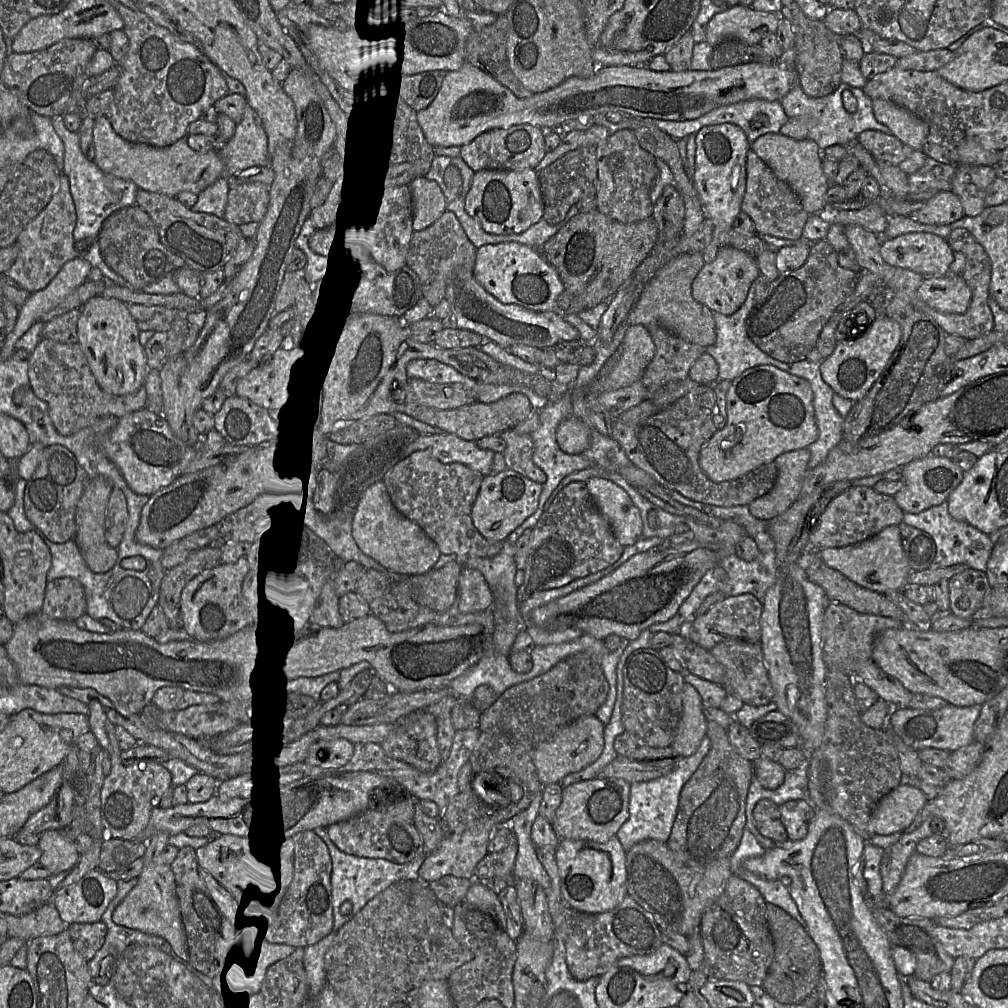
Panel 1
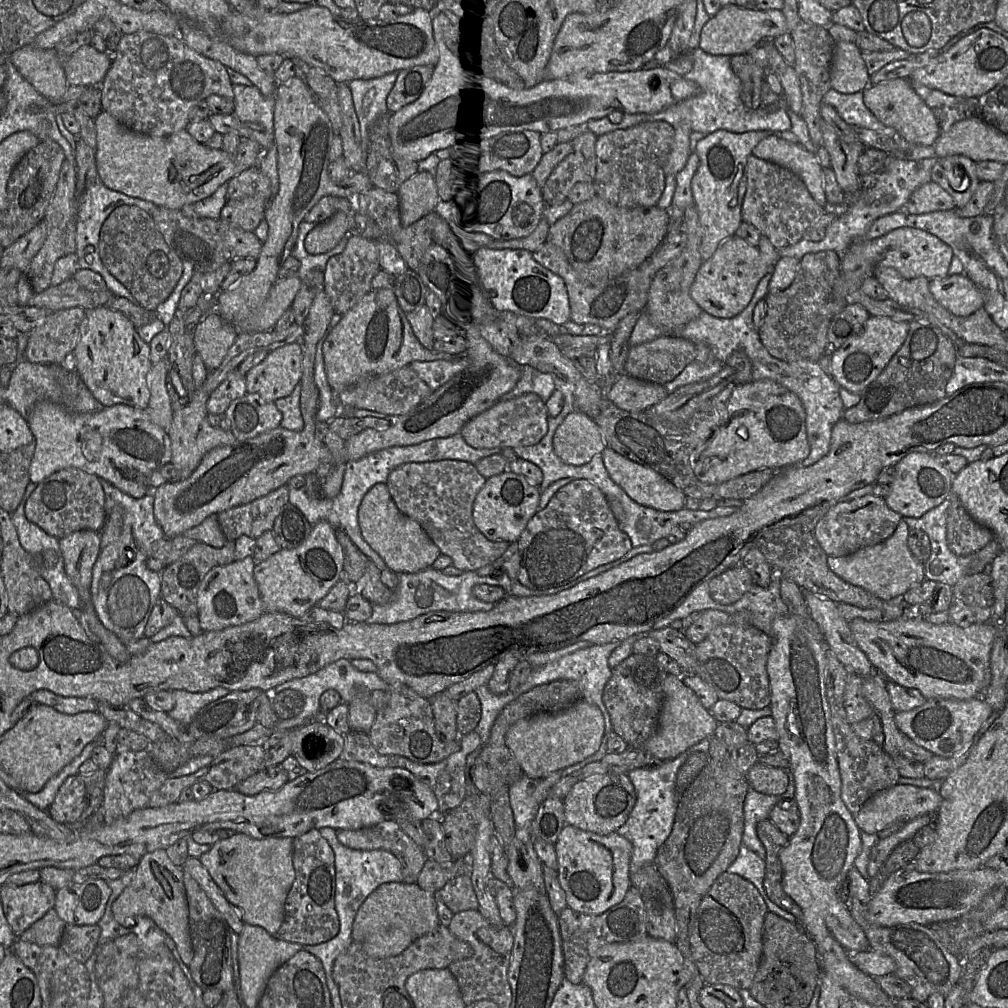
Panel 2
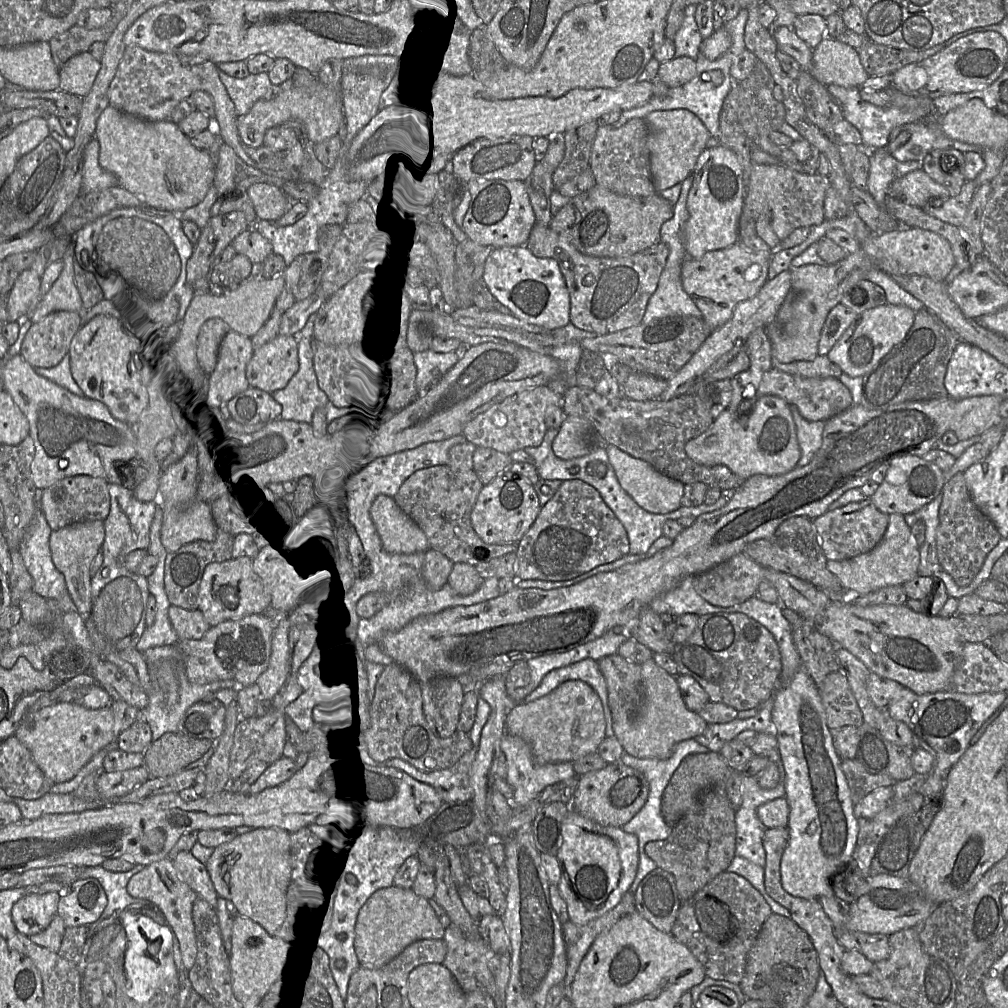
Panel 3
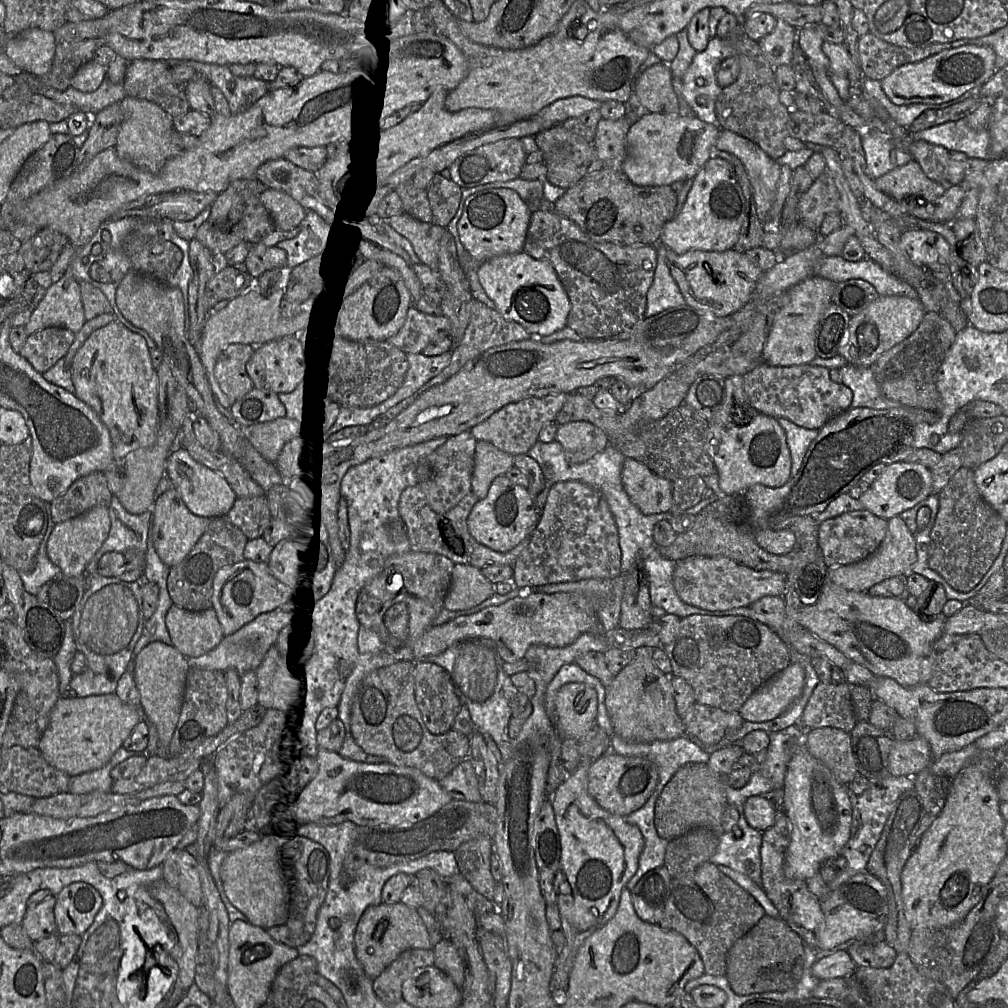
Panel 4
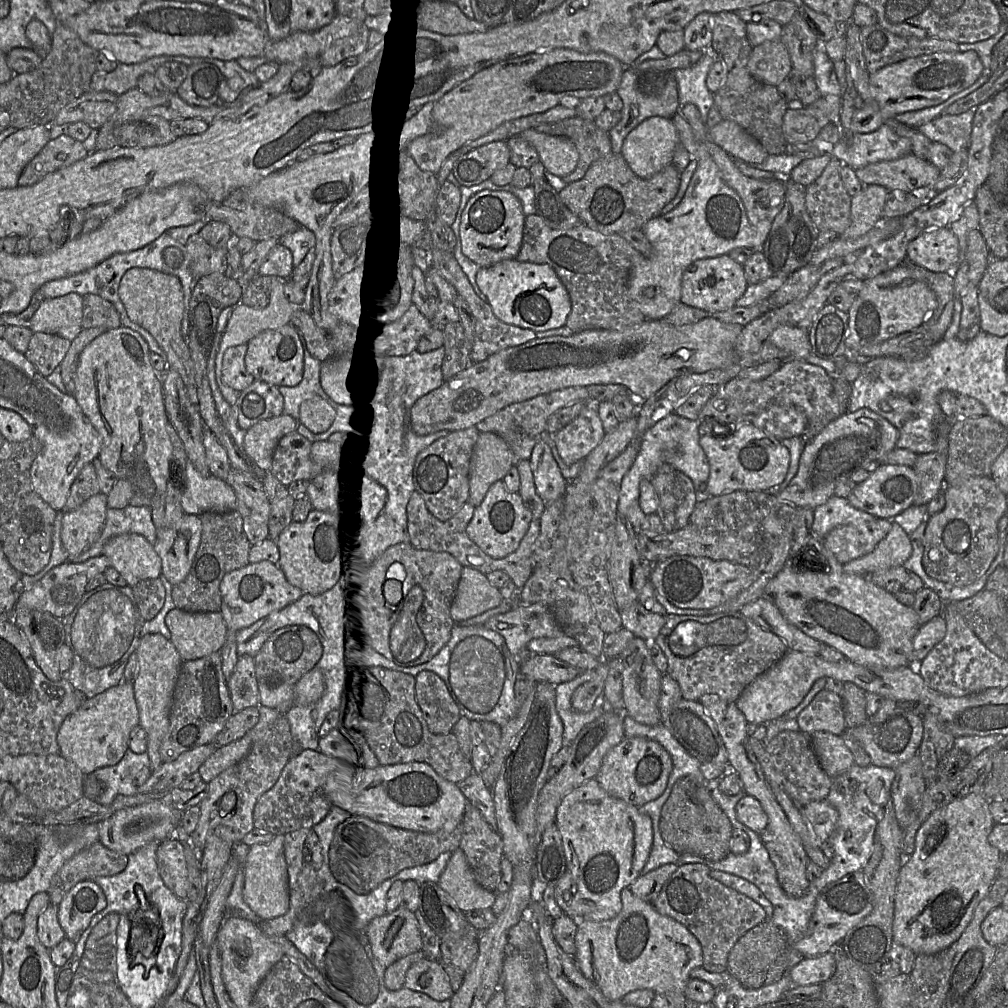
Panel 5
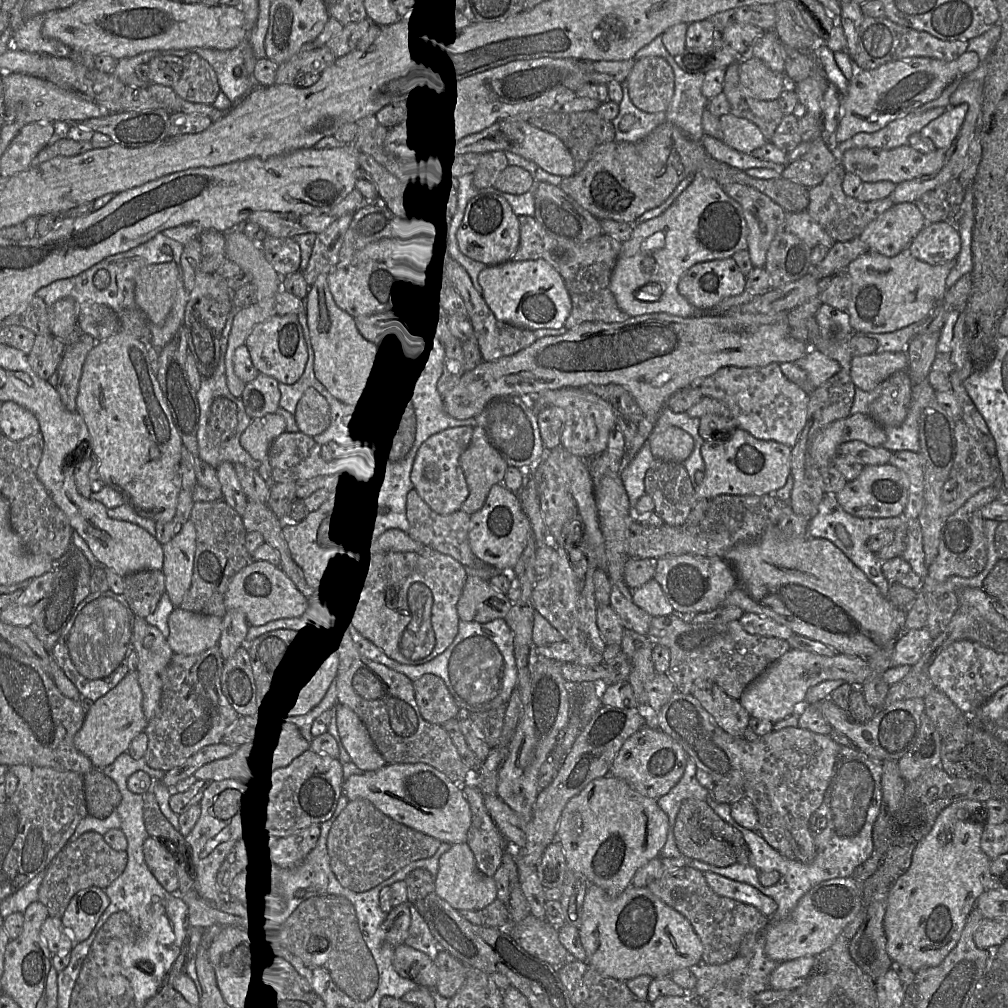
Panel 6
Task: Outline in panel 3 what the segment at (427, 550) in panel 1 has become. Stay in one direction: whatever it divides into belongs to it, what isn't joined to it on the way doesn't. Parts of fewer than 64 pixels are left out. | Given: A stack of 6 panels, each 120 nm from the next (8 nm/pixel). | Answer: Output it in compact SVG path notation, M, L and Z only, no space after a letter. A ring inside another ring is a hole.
M378 495L370 507L370 516L388 553L425 553L430 549L424 532L398 507L393 497Z

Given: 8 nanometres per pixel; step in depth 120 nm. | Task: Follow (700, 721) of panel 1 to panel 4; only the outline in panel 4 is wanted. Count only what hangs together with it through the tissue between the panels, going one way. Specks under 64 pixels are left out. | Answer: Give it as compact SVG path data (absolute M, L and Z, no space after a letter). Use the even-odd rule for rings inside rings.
M637 648L634 659L606 687L605 704L613 731L628 742L648 743L684 735L682 718L676 711L671 677L653 663L651 649Z

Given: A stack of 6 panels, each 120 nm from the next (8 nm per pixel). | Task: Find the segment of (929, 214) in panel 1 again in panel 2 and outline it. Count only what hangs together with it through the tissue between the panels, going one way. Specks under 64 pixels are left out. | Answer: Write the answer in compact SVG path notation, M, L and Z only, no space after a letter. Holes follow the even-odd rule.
M932 180L917 188L904 206L905 212L914 215L956 209L952 196Z

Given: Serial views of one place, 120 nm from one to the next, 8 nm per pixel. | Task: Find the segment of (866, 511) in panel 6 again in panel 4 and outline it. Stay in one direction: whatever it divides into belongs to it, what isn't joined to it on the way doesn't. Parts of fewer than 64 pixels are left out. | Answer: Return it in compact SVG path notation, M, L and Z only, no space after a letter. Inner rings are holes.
M895 462L885 467L882 474L870 484L869 489L864 492L858 499L864 508L872 512L874 515L886 520L899 516L903 511L913 508L919 502L923 501L932 493L932 475L929 468L919 463L912 462Z

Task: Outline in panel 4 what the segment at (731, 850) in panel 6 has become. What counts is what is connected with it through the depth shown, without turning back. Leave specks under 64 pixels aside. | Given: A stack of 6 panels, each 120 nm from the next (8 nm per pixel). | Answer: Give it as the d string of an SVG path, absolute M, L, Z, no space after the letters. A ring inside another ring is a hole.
M691 762L680 767L664 787L655 805L654 824L658 835L671 841L697 827L708 828L717 834L726 833L722 829L723 813L728 805L723 777L714 773L707 763Z

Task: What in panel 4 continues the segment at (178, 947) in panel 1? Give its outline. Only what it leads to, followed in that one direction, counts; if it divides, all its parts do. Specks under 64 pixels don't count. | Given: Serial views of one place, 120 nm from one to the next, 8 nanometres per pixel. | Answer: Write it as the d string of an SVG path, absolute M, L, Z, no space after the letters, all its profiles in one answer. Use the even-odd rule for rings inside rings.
M164 879L148 887L153 899L161 903L180 945L178 980L184 990L194 983L198 950L198 908L169 886Z

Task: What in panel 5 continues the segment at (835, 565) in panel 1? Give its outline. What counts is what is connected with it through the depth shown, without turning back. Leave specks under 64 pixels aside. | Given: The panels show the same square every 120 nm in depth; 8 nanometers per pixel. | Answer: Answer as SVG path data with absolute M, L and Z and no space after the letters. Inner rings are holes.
M892 521L892 528L888 535L878 543L869 554L853 559L843 565L846 573L869 576L879 570L901 566L912 553L909 535L896 522Z

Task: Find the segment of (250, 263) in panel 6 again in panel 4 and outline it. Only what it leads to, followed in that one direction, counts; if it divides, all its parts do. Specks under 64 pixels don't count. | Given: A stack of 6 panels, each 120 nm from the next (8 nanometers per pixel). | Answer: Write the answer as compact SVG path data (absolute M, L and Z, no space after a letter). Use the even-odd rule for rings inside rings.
M284 286L278 287L269 296L261 295L254 287L244 294L228 301L228 304L217 313L208 316L196 351L204 366L205 374L212 396L219 400L220 406L230 409L234 401L230 400L220 389L214 376L214 367L219 355L230 344L249 344L259 346L285 336L298 335L303 329L312 329L313 313L306 307L293 318L281 314L280 303L284 298Z

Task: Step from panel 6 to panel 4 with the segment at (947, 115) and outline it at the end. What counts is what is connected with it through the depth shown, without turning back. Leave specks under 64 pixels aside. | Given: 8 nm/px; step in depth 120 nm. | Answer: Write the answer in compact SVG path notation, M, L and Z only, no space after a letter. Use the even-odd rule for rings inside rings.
M966 117L961 118L957 121L948 121L940 125L936 125L933 127L930 127L928 129L922 130L917 133L910 134L911 140L924 140L928 143L939 145L947 149L948 151L959 151L965 153L969 158L979 158L983 160L992 160L996 159L998 157L1004 157L1004 156L994 156L991 153L991 140L989 136L988 130L974 130L971 127L969 127L967 123Z

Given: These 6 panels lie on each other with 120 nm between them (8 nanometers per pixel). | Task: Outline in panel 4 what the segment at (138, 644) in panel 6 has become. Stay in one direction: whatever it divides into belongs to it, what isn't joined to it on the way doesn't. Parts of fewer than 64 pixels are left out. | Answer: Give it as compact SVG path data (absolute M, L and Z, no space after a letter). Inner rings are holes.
M161 641L145 646L134 658L134 678L143 710L143 718L151 722L158 733L158 756L168 756L168 746L177 725L184 699L186 677L189 670L187 658L175 647Z

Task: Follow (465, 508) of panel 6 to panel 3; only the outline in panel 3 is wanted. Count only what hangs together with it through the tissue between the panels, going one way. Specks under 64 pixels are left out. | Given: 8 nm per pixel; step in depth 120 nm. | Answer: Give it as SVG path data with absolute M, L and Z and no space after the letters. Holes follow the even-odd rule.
M476 447L472 460L473 470L483 486L504 470L509 469L512 464L508 454L485 447Z

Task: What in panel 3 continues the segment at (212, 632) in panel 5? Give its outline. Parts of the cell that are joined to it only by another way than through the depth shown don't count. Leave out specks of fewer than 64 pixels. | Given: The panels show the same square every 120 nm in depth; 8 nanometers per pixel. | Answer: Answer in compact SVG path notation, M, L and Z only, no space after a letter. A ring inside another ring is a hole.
M171 605L168 617L179 640L198 640L211 628L200 610L190 611Z

